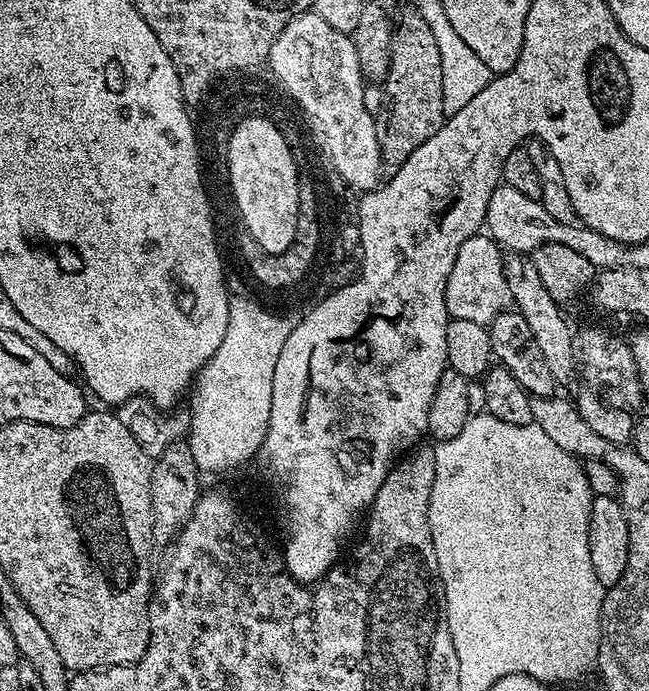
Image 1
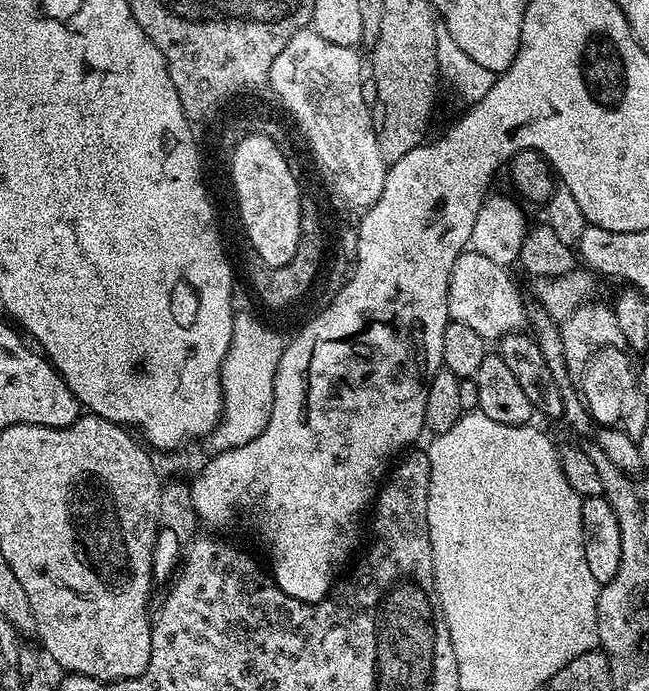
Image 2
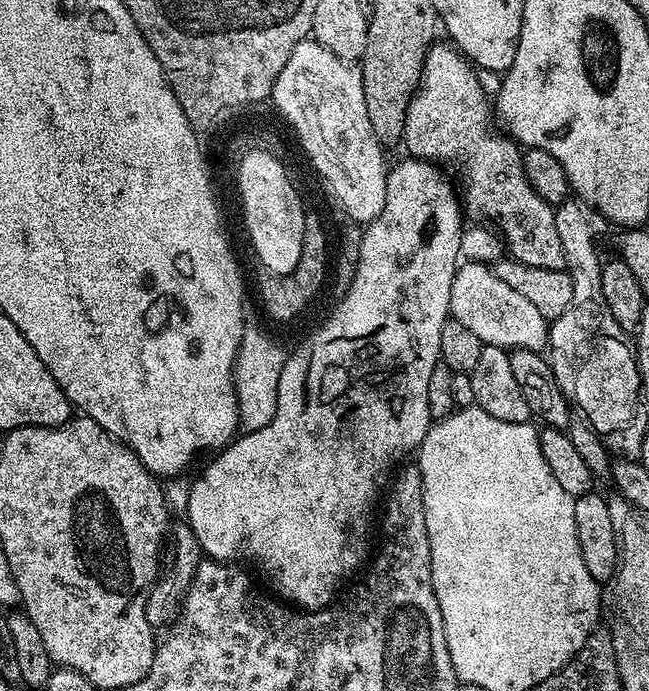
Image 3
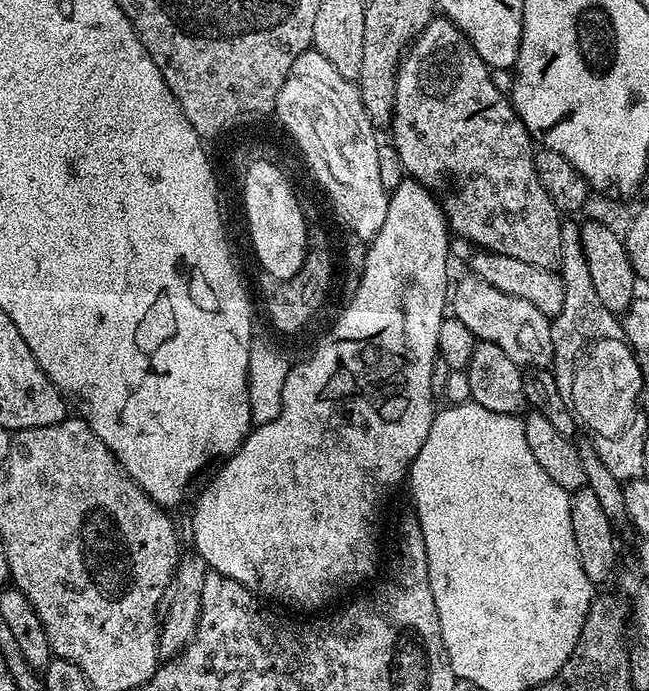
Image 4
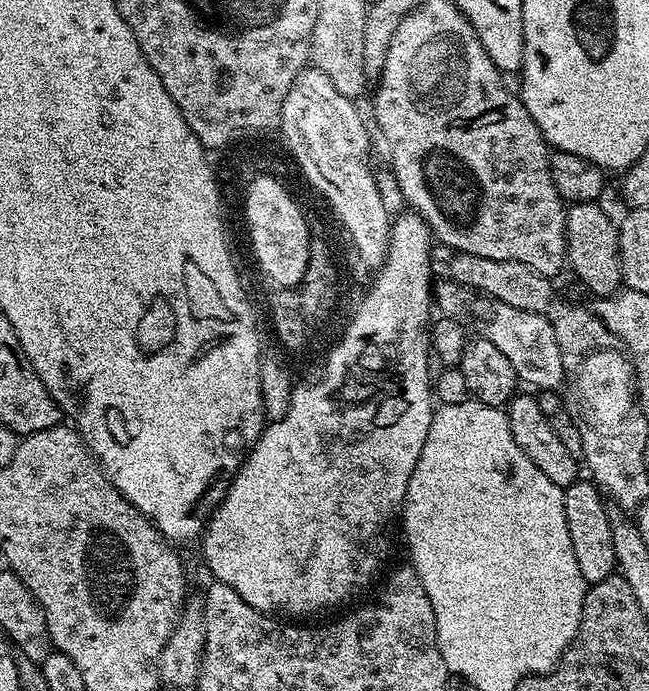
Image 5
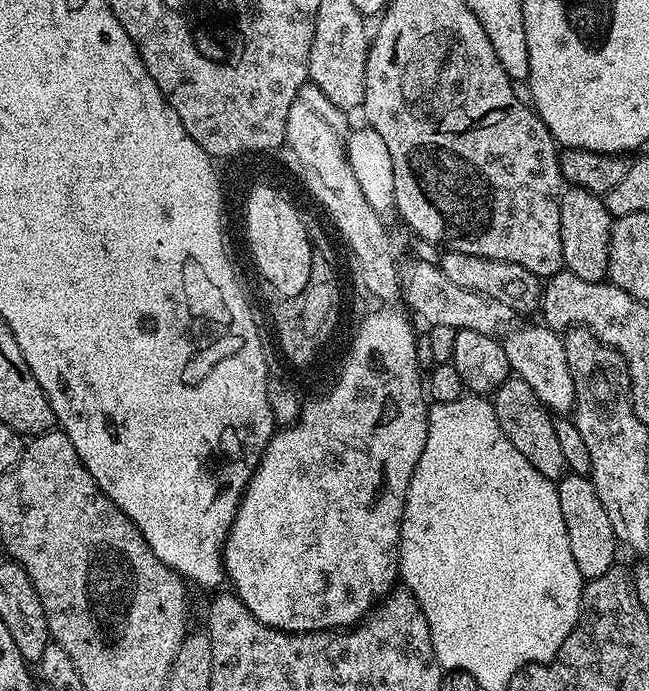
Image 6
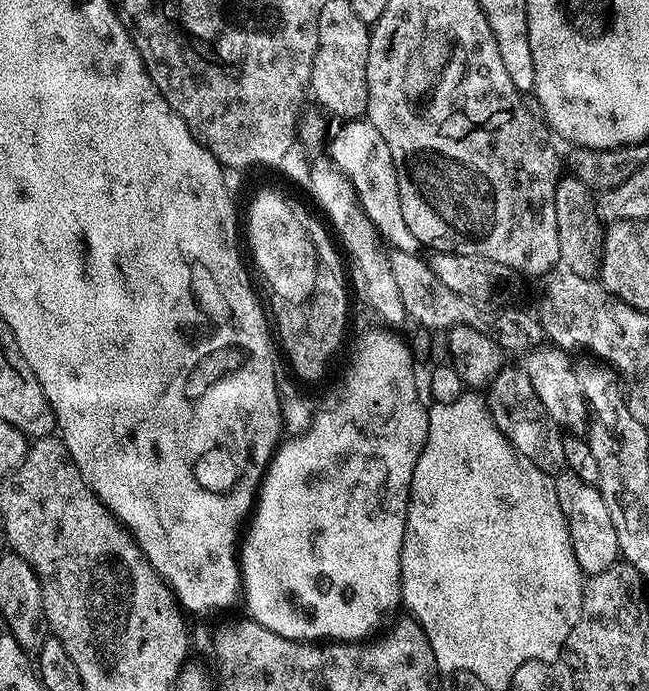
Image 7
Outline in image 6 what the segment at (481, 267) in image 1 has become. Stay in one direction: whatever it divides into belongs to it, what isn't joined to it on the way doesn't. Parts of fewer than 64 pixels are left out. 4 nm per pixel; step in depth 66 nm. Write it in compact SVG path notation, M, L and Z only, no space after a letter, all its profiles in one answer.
M532 324L529 328L513 327L503 337L506 358L510 362L512 372L524 380L526 386L530 386L530 390L534 390L534 394L538 394L541 402L547 404L553 413L571 413L576 403L576 387L570 374L570 366L566 362L563 339L553 329L537 324Z

